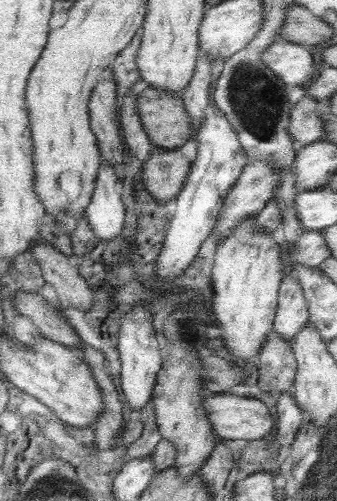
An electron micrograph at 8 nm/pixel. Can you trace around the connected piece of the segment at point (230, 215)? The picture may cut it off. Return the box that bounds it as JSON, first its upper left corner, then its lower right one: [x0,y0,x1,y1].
[209,161,280,242]

